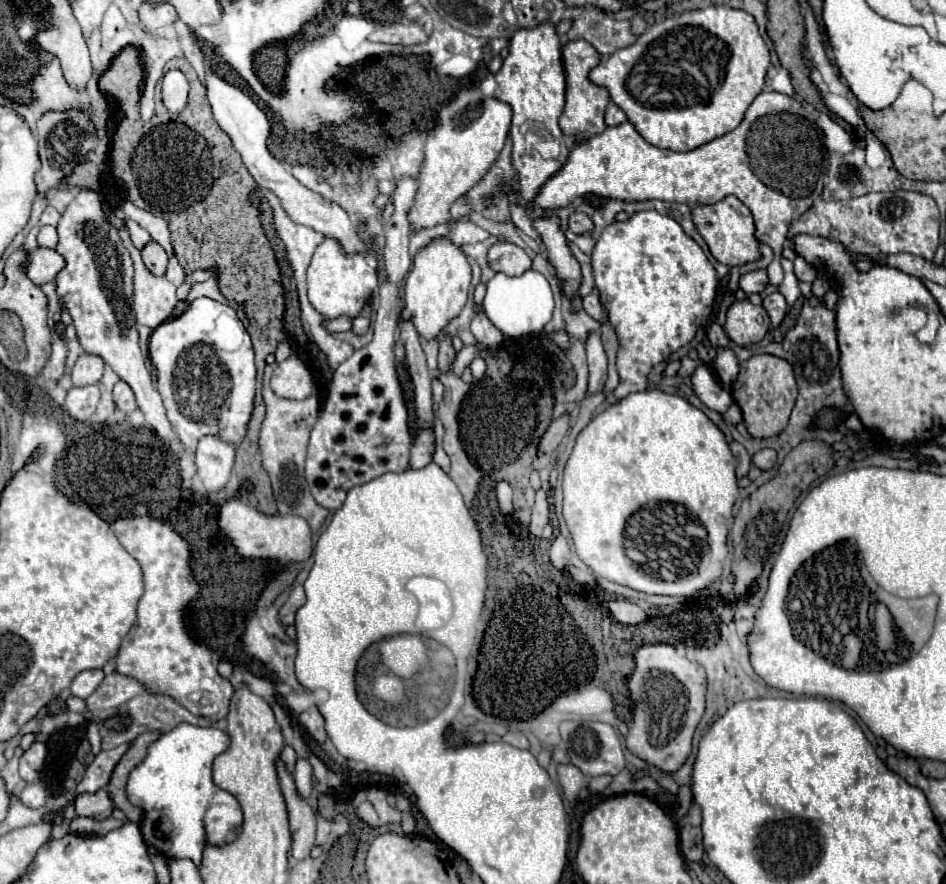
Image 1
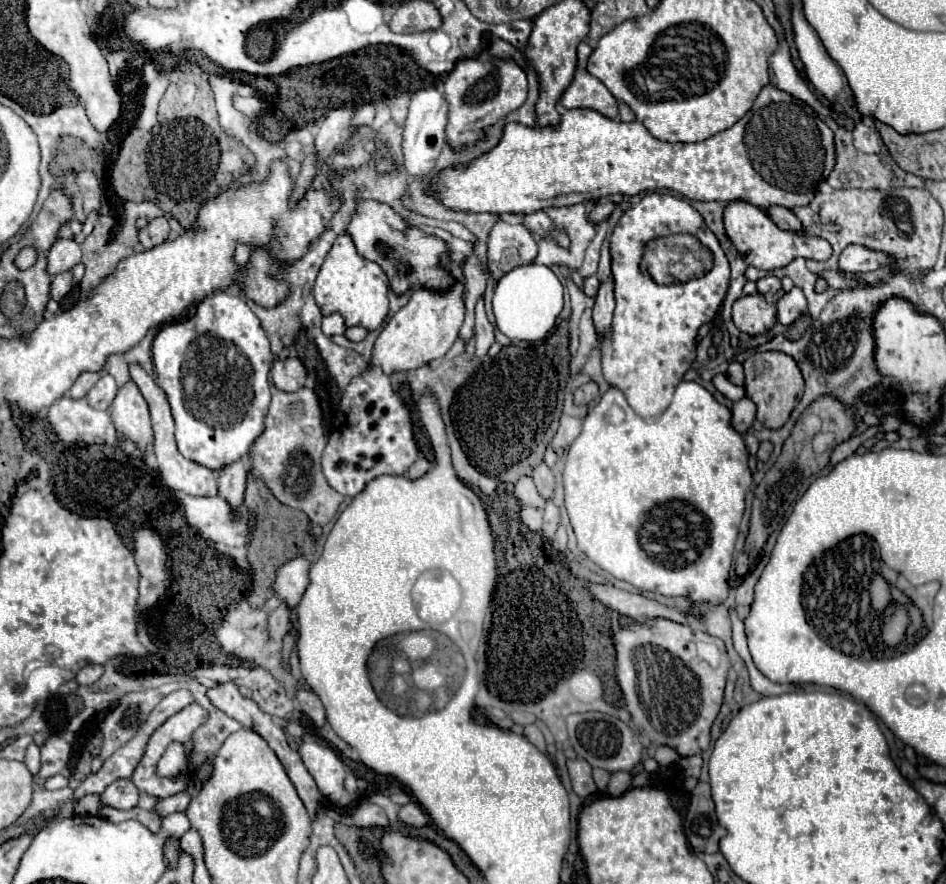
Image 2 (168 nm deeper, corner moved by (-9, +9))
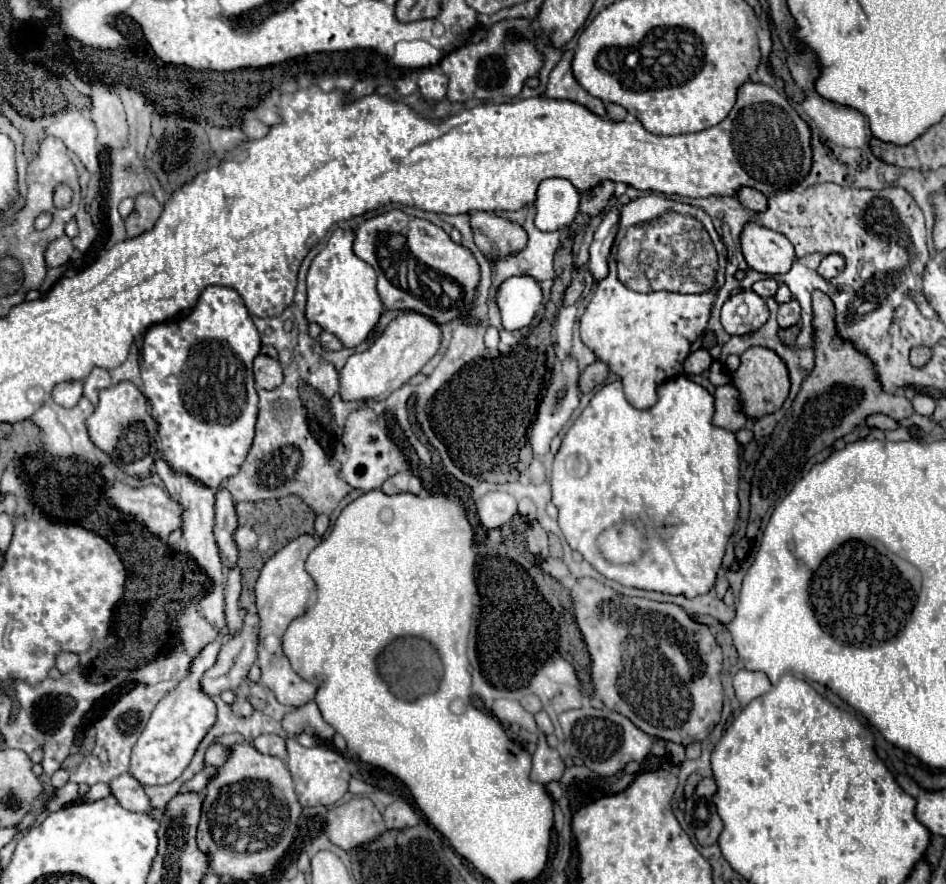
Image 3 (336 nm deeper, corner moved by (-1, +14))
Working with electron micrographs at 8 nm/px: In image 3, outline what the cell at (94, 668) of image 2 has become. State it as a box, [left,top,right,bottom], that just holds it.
[57,653,79,673]

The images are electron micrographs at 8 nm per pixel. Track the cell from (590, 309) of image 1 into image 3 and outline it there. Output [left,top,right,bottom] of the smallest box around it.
[565,269,585,305]

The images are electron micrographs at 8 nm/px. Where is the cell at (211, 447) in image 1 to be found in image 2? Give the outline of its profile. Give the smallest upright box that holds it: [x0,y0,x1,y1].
[219,460,247,518]

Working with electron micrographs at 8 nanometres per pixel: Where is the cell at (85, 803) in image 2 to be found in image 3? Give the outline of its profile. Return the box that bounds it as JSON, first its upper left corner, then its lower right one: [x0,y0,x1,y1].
[81,783,109,803]

